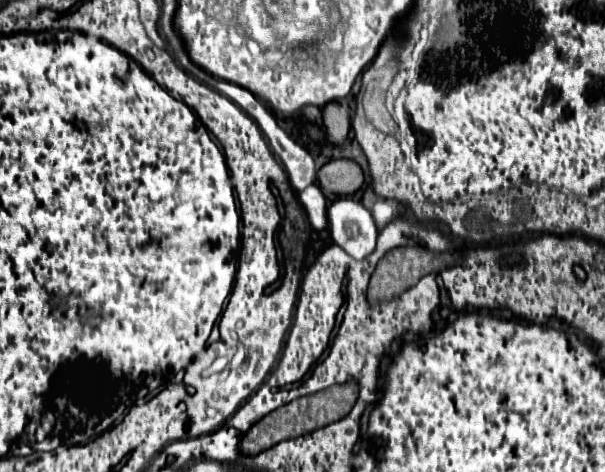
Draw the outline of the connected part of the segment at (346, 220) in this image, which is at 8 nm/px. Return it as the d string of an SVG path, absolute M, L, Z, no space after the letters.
M336 200L328 208L328 226L334 242L356 260L364 260L376 246L376 222L370 210L358 200Z

